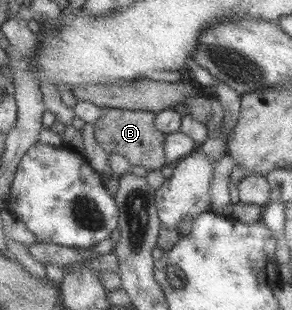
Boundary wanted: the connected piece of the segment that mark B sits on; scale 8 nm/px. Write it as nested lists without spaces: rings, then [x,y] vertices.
[[[101,107],[99,118],[94,122],[94,139],[105,152],[120,154],[130,165],[145,167],[148,172],[160,169],[167,164],[163,150],[165,134],[154,127],[154,116],[154,112],[141,109]]]

